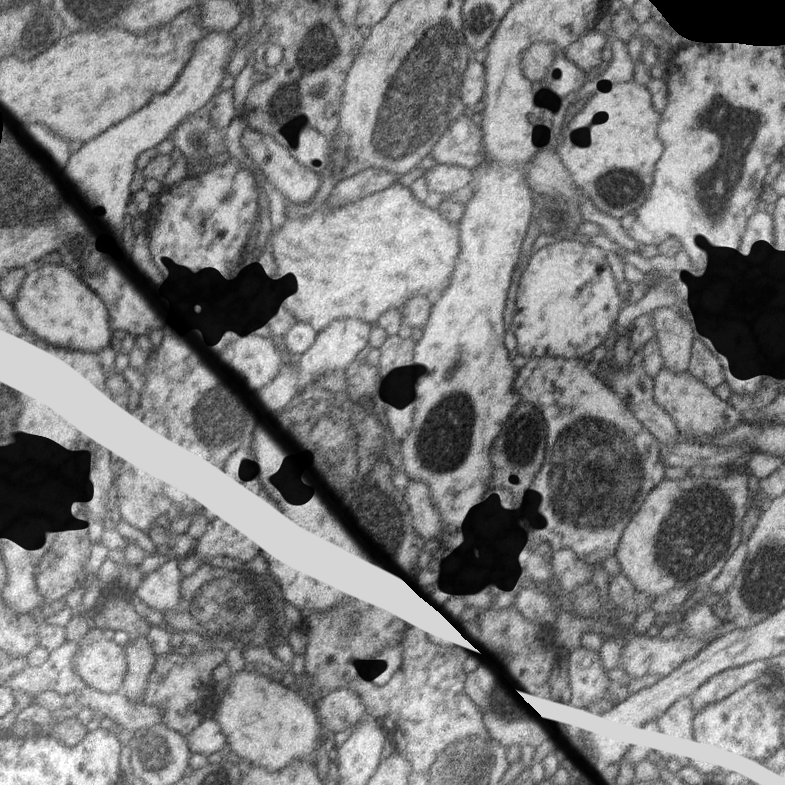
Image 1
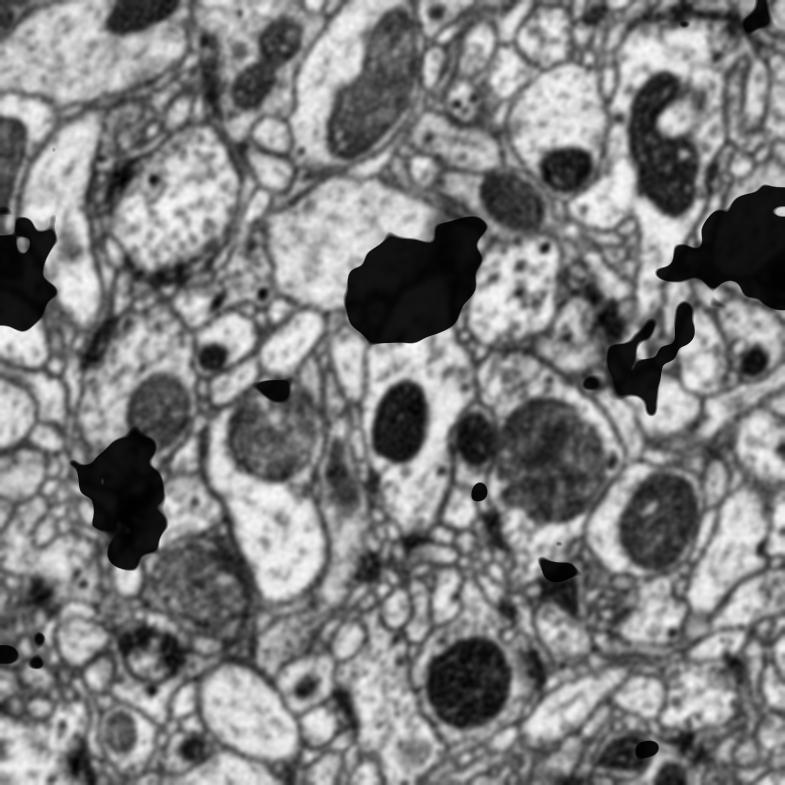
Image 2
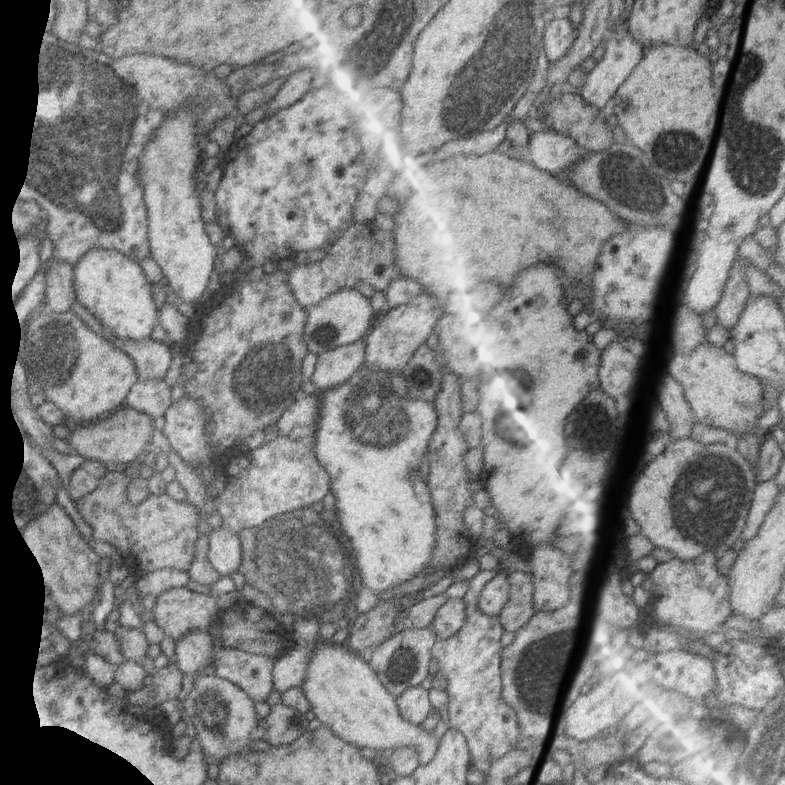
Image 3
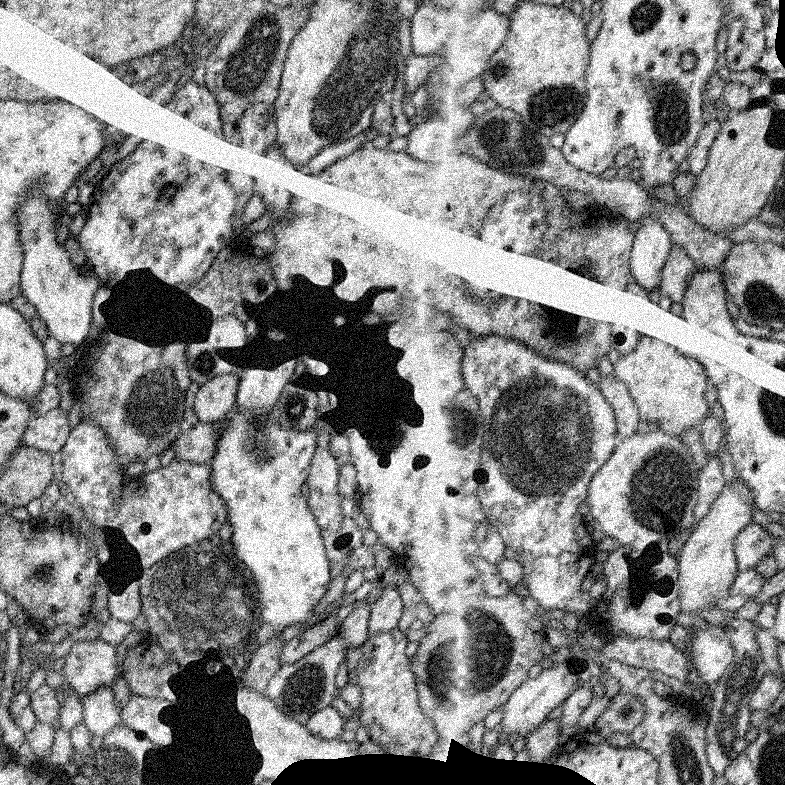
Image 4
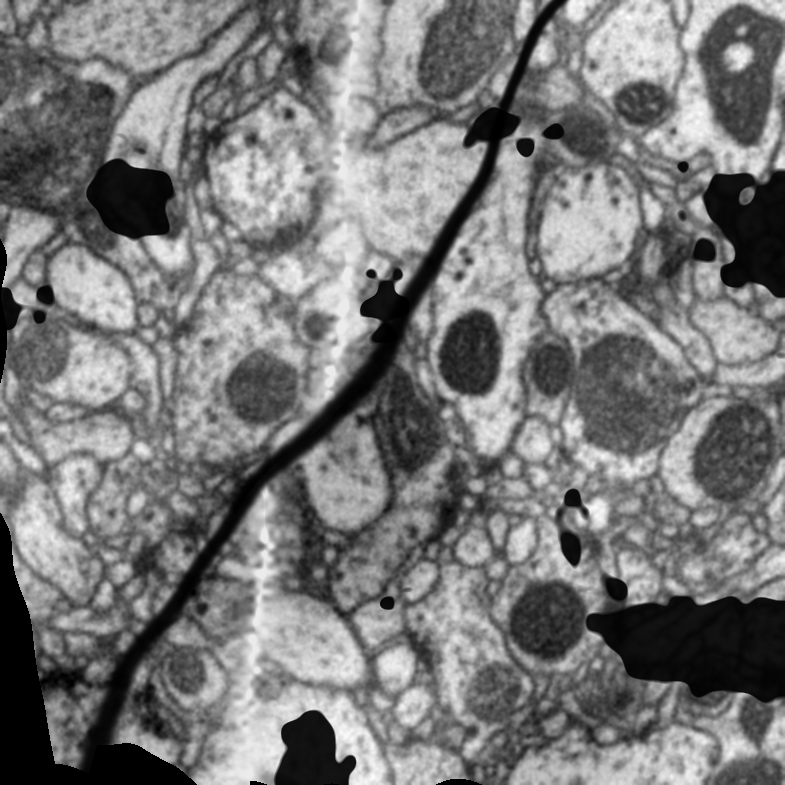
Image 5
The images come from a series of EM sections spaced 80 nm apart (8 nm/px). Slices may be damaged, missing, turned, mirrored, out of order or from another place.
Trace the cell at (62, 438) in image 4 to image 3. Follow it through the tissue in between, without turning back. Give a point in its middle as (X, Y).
(152, 399)

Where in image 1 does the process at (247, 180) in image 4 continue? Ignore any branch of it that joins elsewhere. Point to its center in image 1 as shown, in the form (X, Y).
(310, 148)

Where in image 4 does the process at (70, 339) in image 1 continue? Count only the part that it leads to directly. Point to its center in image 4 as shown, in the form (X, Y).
(0, 339)

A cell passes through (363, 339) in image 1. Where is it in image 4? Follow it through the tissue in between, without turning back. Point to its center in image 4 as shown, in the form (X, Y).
(262, 378)

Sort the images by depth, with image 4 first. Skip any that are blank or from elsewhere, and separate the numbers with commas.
4, 3, 2, 5, 1

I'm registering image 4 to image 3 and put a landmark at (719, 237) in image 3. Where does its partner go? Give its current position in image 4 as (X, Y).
(648, 195)

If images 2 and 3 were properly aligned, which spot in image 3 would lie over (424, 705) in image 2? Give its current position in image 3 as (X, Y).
(511, 691)

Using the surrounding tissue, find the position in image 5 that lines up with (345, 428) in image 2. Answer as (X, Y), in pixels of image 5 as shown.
(407, 355)

